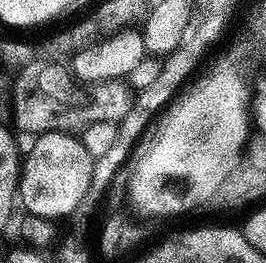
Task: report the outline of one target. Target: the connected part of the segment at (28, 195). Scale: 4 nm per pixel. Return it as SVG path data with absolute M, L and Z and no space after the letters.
M41 133L35 138L32 150L27 150L20 170L18 201L23 212L33 217L53 219L71 218L72 212L82 203L86 187L90 187L94 158L82 147L79 136L71 133Z

